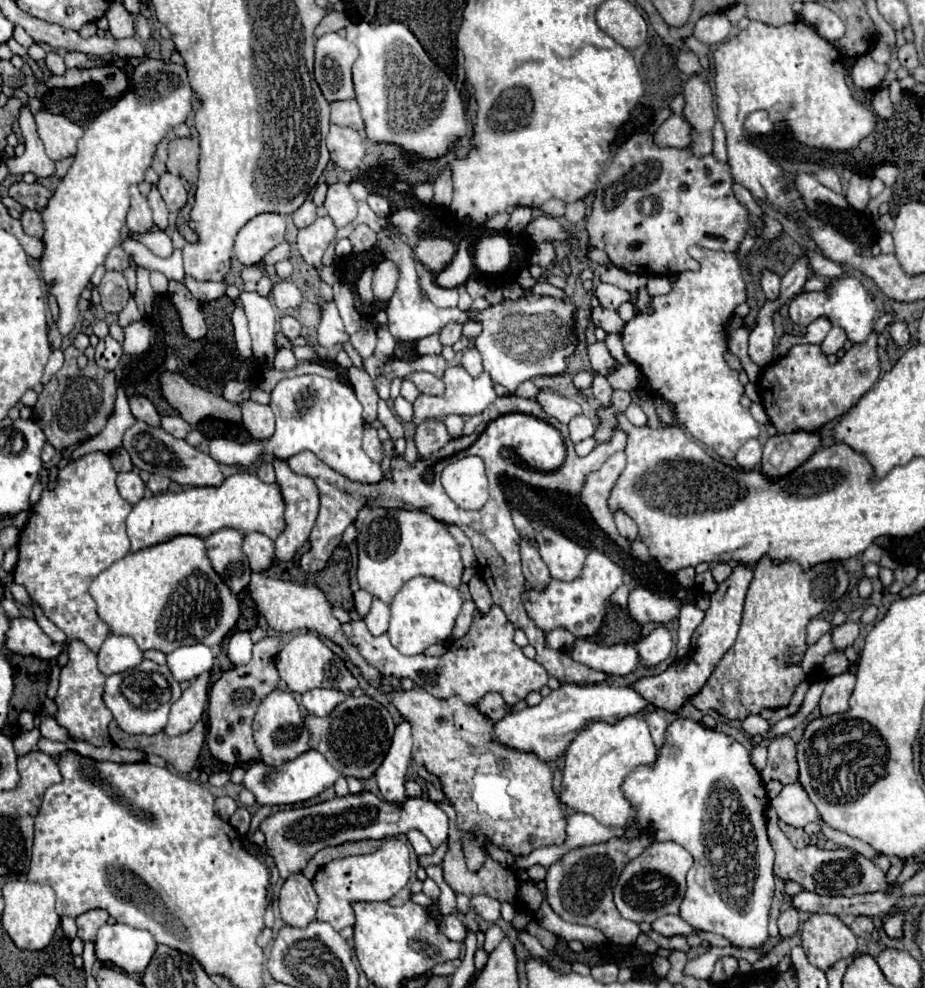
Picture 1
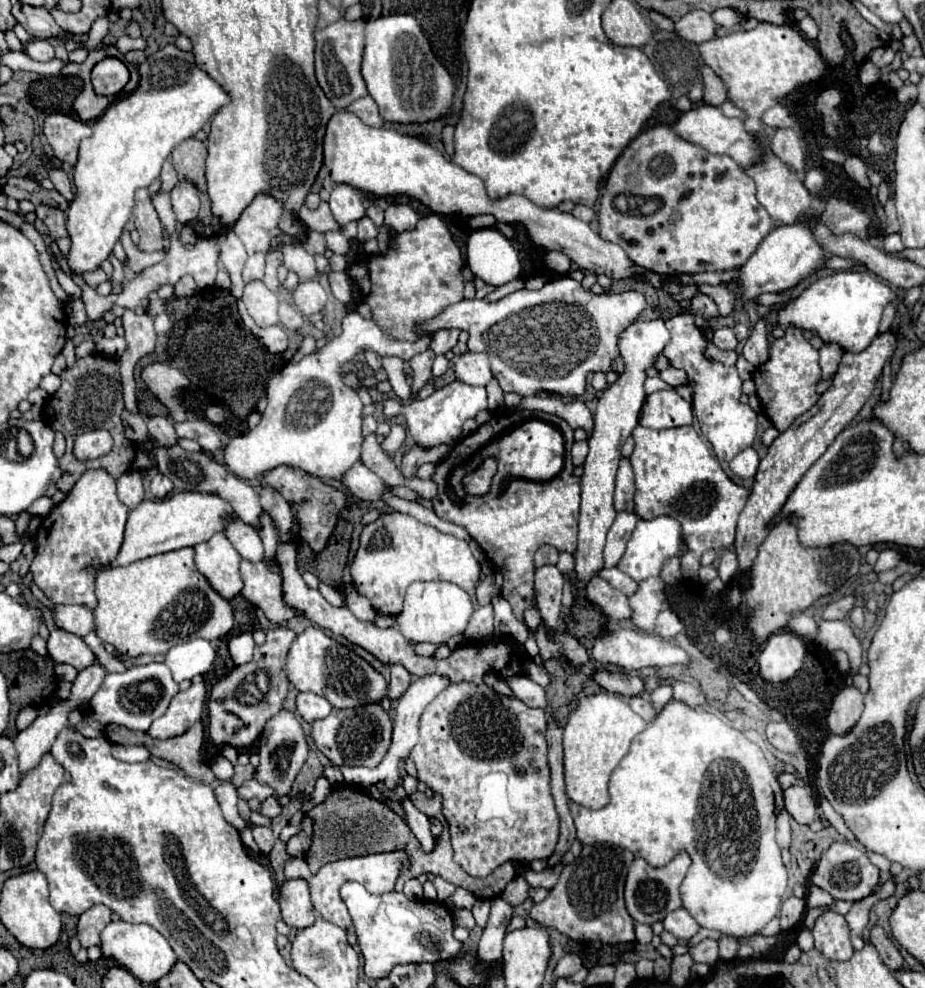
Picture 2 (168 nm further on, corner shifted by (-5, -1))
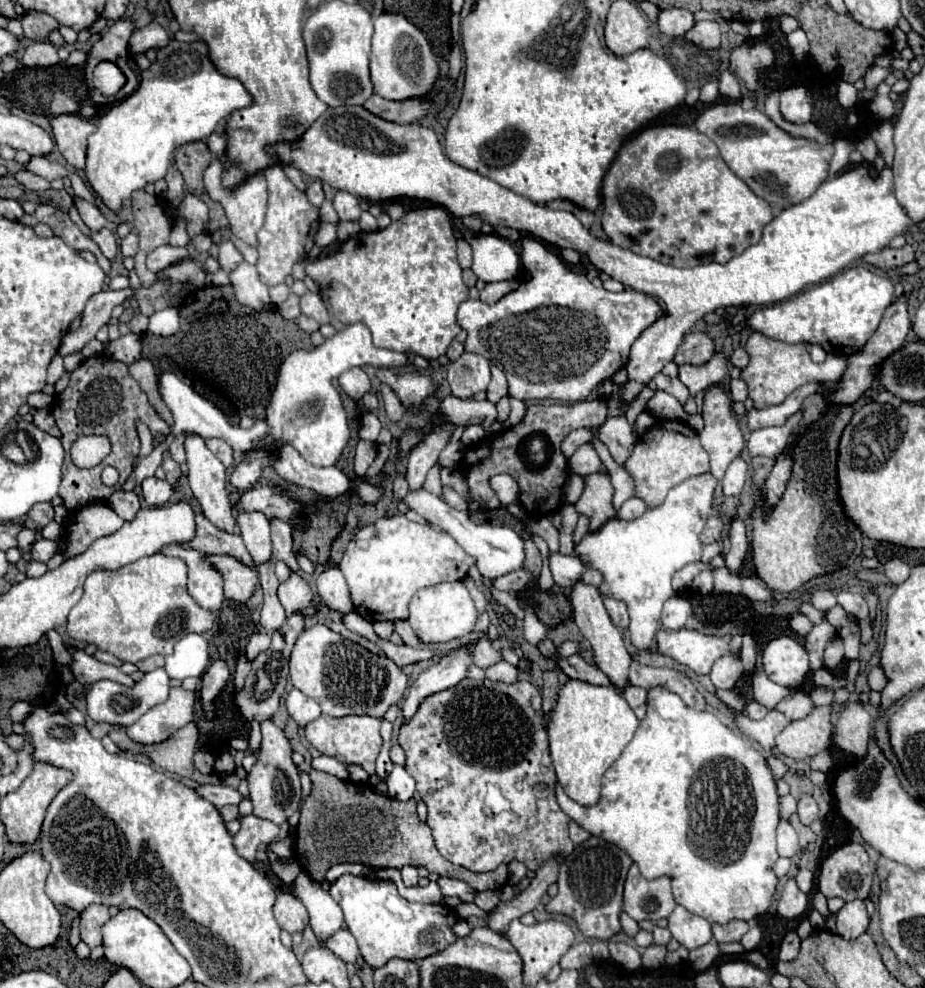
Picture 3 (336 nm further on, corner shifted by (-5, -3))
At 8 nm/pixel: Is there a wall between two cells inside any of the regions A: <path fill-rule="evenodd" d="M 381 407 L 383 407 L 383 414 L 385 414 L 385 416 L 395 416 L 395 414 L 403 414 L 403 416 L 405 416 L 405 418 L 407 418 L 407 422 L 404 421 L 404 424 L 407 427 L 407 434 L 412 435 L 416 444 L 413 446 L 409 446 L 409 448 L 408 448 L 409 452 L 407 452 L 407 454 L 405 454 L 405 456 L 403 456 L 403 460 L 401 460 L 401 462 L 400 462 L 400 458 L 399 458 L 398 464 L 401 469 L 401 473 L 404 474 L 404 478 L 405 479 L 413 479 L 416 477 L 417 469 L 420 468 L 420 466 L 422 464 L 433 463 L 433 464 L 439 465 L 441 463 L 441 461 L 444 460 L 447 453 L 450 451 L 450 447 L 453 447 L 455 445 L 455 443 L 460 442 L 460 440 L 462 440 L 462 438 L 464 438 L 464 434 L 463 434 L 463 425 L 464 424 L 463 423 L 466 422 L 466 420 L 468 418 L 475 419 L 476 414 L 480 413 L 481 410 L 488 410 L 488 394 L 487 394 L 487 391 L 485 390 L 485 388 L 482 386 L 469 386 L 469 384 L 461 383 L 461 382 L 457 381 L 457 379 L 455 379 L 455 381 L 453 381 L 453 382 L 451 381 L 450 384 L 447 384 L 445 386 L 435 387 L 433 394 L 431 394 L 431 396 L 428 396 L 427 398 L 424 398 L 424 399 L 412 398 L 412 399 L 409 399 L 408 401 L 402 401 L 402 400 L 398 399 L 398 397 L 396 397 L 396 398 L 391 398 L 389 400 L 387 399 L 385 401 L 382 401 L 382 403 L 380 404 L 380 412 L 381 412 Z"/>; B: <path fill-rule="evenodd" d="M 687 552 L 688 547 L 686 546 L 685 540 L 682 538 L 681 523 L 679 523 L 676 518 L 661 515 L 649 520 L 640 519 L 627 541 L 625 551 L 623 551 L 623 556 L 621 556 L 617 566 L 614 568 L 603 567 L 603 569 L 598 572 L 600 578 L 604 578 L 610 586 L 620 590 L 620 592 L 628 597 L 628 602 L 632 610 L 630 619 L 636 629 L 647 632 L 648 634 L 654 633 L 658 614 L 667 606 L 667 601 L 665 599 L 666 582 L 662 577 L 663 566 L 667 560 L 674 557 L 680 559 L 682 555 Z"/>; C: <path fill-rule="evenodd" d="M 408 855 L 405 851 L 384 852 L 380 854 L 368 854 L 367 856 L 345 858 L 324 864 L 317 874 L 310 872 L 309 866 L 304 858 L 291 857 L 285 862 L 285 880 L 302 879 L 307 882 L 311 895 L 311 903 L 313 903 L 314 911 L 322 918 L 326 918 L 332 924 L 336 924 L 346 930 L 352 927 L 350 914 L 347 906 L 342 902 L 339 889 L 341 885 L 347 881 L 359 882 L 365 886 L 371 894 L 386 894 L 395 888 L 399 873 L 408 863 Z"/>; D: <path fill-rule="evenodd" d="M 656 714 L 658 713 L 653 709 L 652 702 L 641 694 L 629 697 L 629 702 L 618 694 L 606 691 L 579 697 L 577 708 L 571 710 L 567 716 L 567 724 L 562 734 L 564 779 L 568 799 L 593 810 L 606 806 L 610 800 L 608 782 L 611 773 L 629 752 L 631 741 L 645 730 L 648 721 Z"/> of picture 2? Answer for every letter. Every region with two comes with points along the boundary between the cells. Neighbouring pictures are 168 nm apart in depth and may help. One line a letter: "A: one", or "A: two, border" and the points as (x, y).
A: two, border (415, 444), (422, 447), (432, 447), (440, 443), (447, 443), (450, 446)
B: two, border (615, 567), (626, 573), (636, 584), (634, 591), (627, 596)
C: one
D: two, border (628, 702), (637, 713), (647, 721)

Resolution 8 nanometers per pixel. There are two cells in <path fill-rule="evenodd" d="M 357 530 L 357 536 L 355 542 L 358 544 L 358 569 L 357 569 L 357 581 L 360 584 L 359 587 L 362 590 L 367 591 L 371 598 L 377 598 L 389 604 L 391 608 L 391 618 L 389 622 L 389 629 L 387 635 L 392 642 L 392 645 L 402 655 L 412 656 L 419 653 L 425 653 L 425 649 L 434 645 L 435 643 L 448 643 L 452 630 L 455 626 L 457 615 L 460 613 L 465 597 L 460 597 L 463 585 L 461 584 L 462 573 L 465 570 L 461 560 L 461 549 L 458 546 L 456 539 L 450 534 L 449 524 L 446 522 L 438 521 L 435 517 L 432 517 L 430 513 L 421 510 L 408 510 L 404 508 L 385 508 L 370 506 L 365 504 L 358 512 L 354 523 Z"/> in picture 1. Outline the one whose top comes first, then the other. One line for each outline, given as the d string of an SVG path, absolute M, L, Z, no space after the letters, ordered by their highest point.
M365 504L354 523L358 544L357 581L371 598L391 604L401 585L418 575L432 577L449 587L462 589L461 549L450 534L449 524L438 521L430 513L404 508L385 508Z
M418 575L401 585L392 598L391 618L387 635L392 645L402 655L412 656L425 653L425 649L435 643L448 643L460 613L465 597L460 597L462 589L449 587L442 581Z

